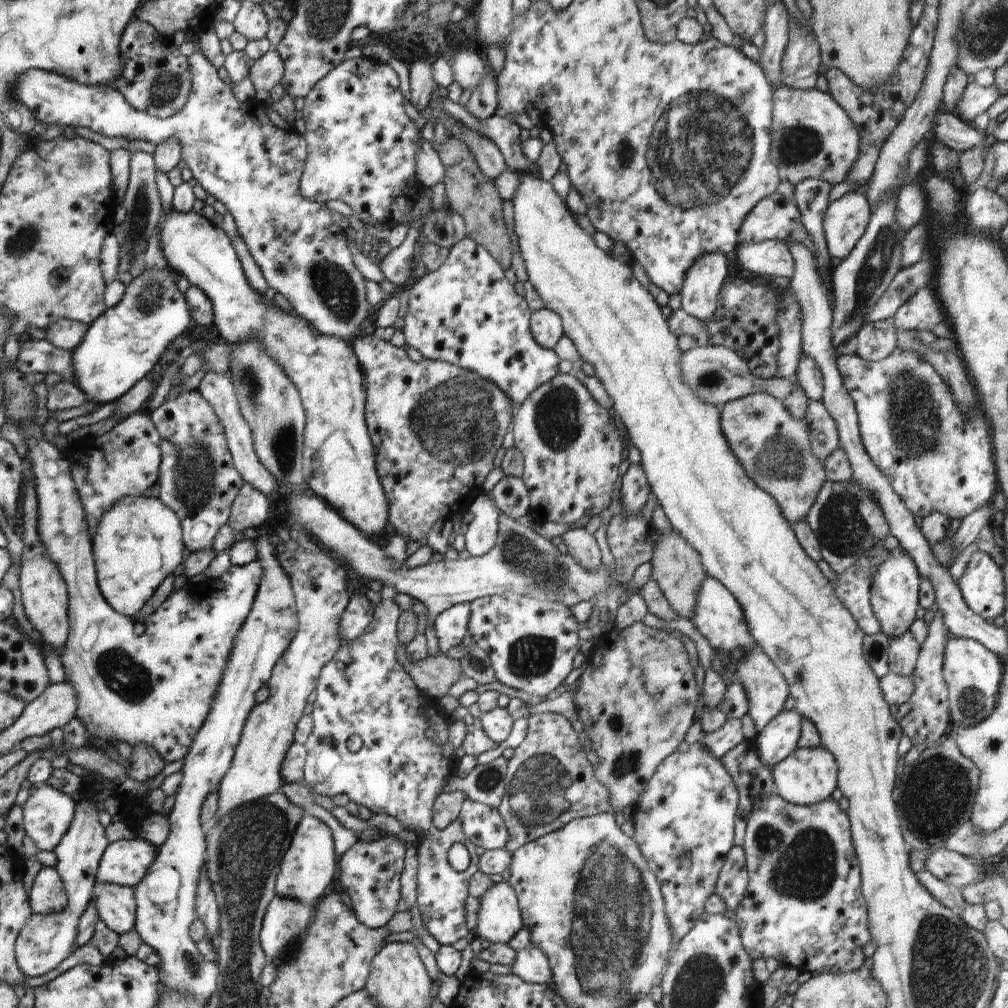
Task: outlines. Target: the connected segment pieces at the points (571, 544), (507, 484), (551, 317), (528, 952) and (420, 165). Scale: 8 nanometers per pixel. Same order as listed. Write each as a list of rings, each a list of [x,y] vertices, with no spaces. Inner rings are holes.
[[[571,529],[562,535],[562,542],[568,549],[568,555],[572,556],[578,564],[588,568],[590,572],[600,568],[601,551],[594,534],[590,534],[585,529]]]
[[[504,476],[488,495],[497,509],[512,519],[531,512],[530,494],[522,478]]]
[[[545,308],[538,310],[532,314],[530,332],[532,332],[534,340],[544,349],[553,350],[554,346],[558,344],[558,340],[562,340],[562,336],[564,336],[562,318],[558,316],[558,312]]]
[[[533,945],[516,951],[512,972],[513,975],[522,978],[524,982],[546,985],[553,983],[548,956]]]
[[[424,140],[418,148],[416,168],[418,168],[418,180],[424,189],[430,189],[437,183],[445,182],[446,168],[429,141]]]

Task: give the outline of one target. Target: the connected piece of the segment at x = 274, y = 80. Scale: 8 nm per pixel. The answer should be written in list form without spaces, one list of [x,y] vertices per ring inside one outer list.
[[[274,48],[258,58],[249,69],[249,78],[256,89],[255,98],[268,107],[273,104],[270,92],[284,79],[284,64]]]

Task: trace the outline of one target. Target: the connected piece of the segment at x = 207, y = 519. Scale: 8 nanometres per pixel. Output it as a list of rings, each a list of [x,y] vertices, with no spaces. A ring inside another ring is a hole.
[[[182,390],[176,398],[170,398],[165,400],[161,406],[158,406],[156,410],[149,413],[149,416],[153,418],[154,424],[157,425],[158,433],[161,434],[161,450],[164,454],[162,460],[162,480],[158,480],[157,485],[160,486],[159,500],[165,502],[169,508],[172,508],[174,512],[182,522],[182,529],[184,530],[185,548],[190,552],[205,551],[214,549],[214,544],[218,544],[218,532],[222,532],[222,528],[226,528],[226,524],[229,524],[230,516],[233,515],[233,505],[237,501],[237,497],[240,495],[241,488],[246,484],[244,478],[238,473],[236,464],[233,461],[232,452],[229,449],[229,440],[225,433],[225,426],[221,424],[220,418],[217,416],[217,412],[210,405],[210,402],[206,400],[204,396],[198,390]]]

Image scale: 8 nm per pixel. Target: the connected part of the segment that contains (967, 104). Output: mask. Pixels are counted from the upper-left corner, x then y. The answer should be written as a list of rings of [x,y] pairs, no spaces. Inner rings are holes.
[[[970,82],[964,88],[964,94],[960,98],[960,104],[956,104],[955,115],[960,120],[972,124],[978,115],[986,113],[988,109],[1002,96],[996,86],[982,88],[978,84]]]

